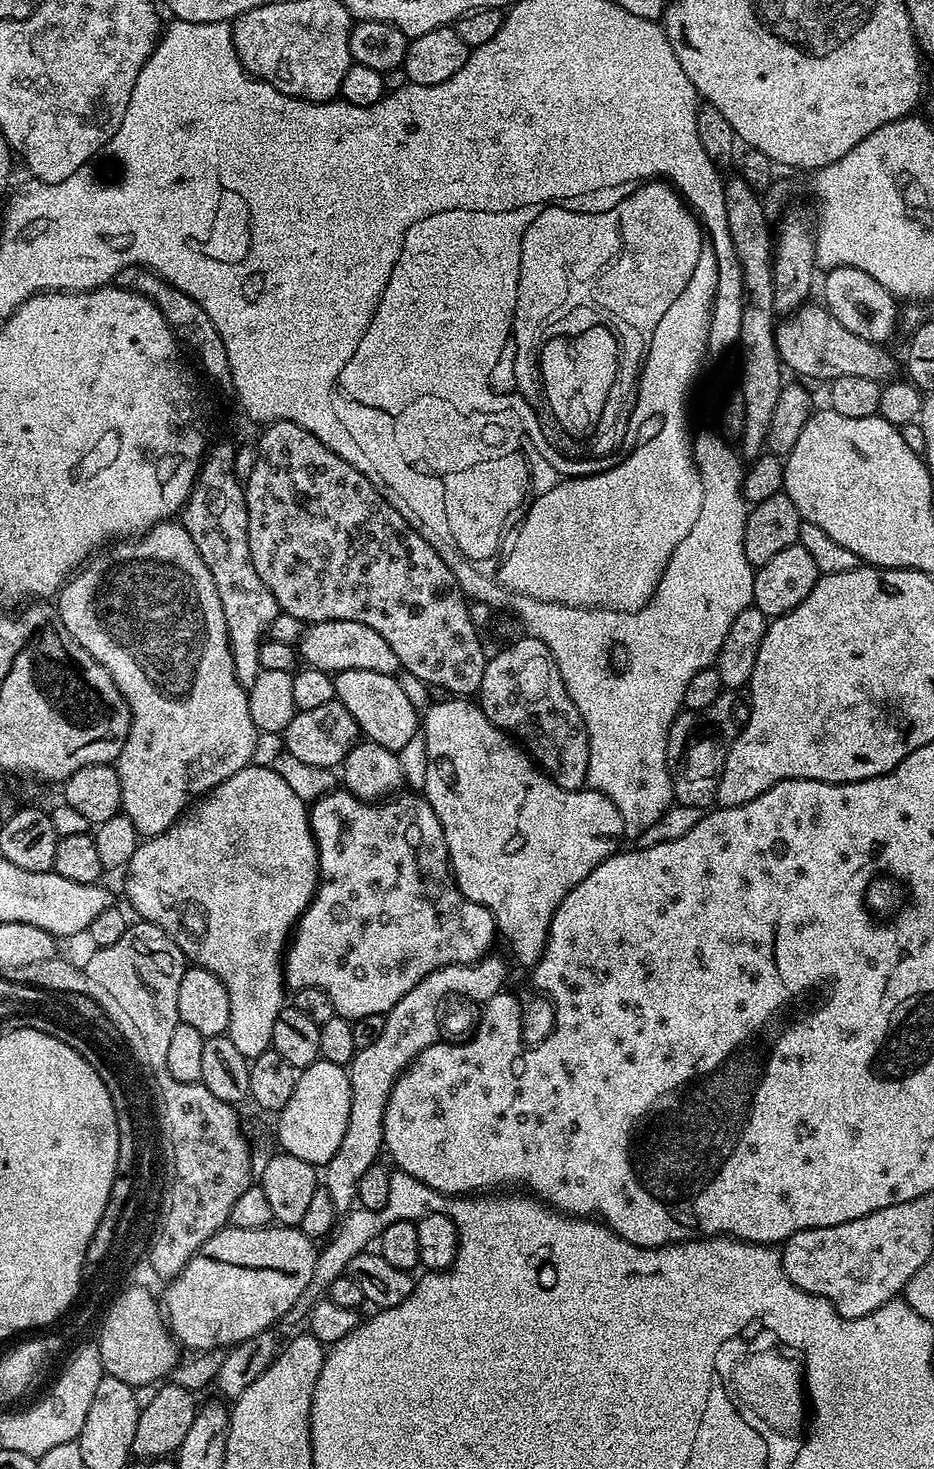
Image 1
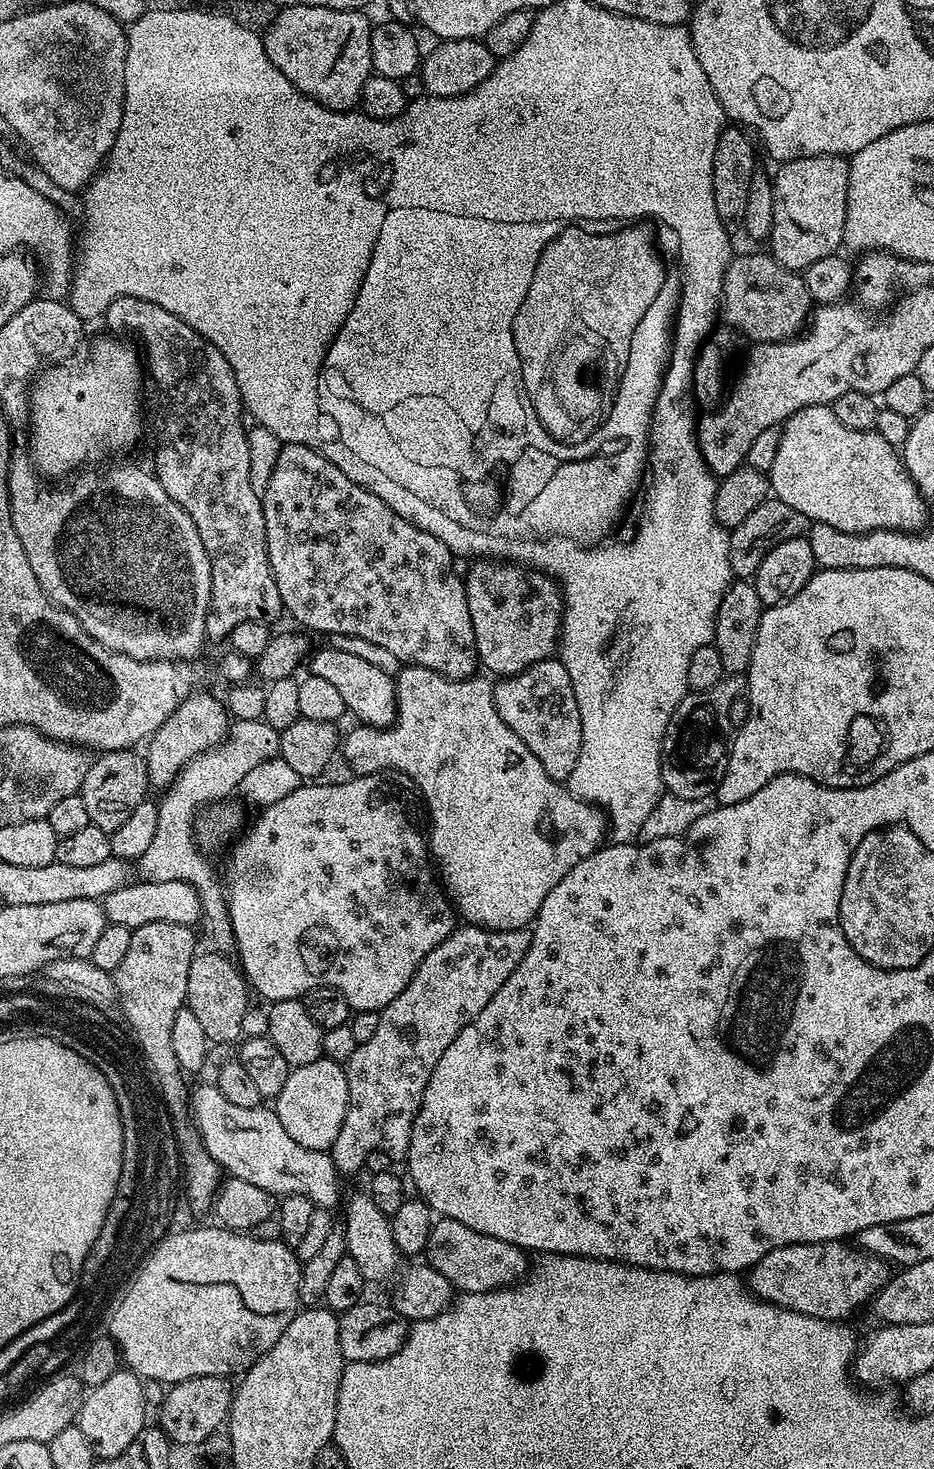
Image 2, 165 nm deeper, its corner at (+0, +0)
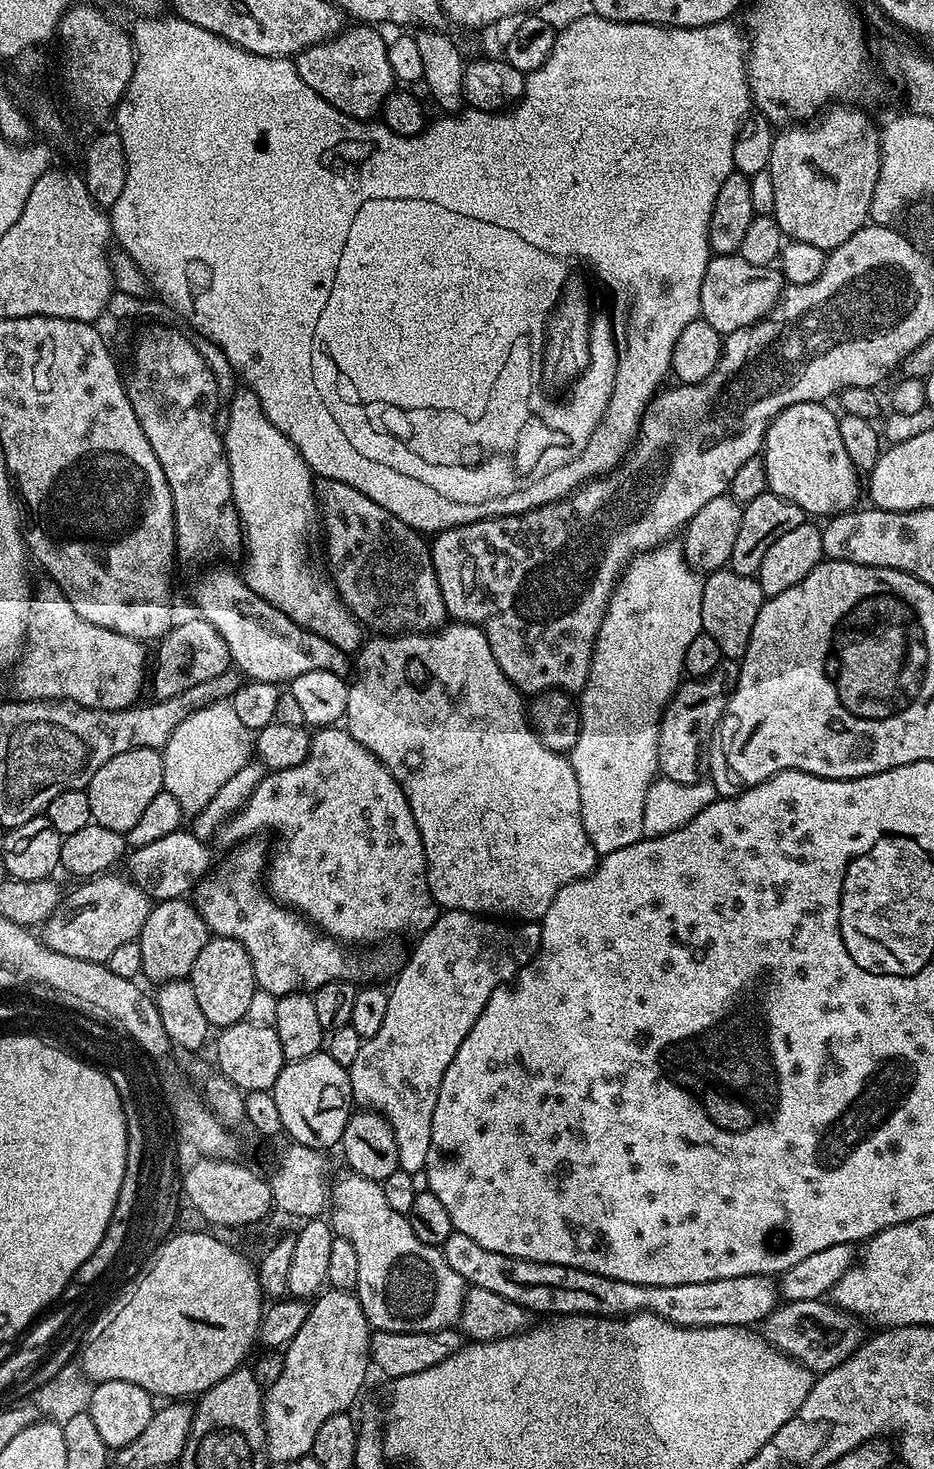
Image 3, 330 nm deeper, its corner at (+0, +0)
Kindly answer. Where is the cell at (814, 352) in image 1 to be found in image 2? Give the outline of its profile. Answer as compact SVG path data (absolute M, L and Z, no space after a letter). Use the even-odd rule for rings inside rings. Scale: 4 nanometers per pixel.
M756 252L753 256L733 255L724 272L720 295L720 316L736 332L749 336L749 341L769 344L791 340L805 327L814 302L799 272L791 272L770 254Z

